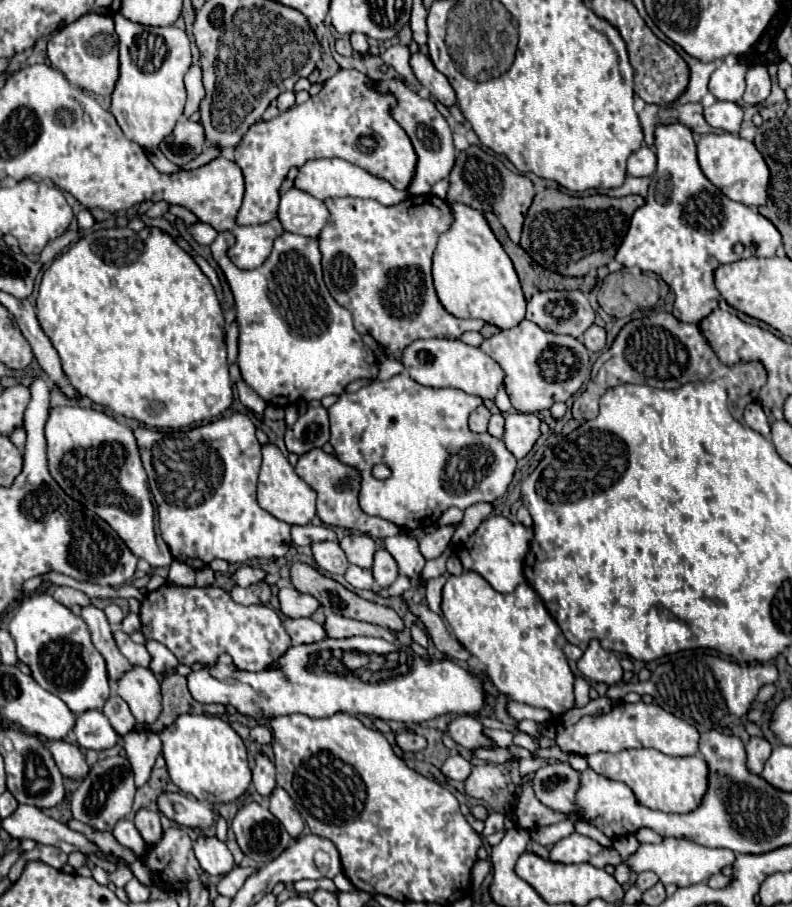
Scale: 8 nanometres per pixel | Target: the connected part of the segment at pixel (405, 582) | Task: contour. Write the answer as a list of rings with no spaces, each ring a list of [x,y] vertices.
[[[400,574],[392,586],[388,586],[388,588],[378,588],[378,590],[372,588],[372,592],[378,594],[378,596],[382,596],[382,598],[388,598],[388,596],[400,596],[404,590],[410,590],[410,588],[412,588],[410,578],[406,578],[406,576]]]

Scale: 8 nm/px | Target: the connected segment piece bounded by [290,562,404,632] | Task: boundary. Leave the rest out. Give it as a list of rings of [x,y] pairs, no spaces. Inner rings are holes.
[[[300,562],[292,564],[290,576],[292,576],[292,584],[294,584],[294,588],[296,588],[298,592],[314,596],[314,598],[320,602],[320,606],[332,610],[334,614],[342,614],[342,616],[346,616],[346,618],[370,622],[370,624],[376,624],[376,626],[384,626],[384,628],[388,628],[388,630],[392,630],[392,632],[402,632],[402,630],[404,630],[404,622],[400,620],[400,616],[398,616],[392,608],[386,608],[386,606],[380,606],[380,604],[372,604],[372,602],[366,602],[366,600],[358,598],[352,590],[348,590],[348,588],[344,588],[342,584],[334,582],[332,578],[320,574],[318,570],[314,570],[314,568],[308,566],[308,564],[300,564]]]

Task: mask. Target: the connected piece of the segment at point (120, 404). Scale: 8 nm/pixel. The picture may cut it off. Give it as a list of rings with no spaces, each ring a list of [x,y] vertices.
[[[100,228],[88,236],[82,236],[68,252],[58,256],[50,264],[50,268],[44,272],[38,300],[36,300],[36,314],[42,330],[46,332],[46,336],[50,336],[50,342],[54,344],[60,356],[62,370],[68,382],[82,396],[90,398],[92,402],[108,406],[114,414],[138,420],[150,428],[188,428],[192,424],[218,418],[232,404],[234,394],[232,394],[232,382],[230,382],[228,364],[226,364],[225,320],[214,286],[202,274],[202,270],[192,260],[192,256],[186,254],[174,242],[172,236],[168,236],[158,228],[144,228],[140,232],[134,232],[130,228]]]

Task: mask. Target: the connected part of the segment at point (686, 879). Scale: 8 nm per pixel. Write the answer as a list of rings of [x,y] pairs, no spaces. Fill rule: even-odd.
[[[664,838],[658,844],[640,844],[638,852],[628,858],[628,864],[634,872],[652,870],[658,874],[662,884],[676,884],[676,886],[692,886],[692,884],[704,882],[712,874],[718,874],[722,868],[730,866],[732,862],[734,862],[734,852],[722,850],[722,848],[720,850],[706,848],[686,838]]]

